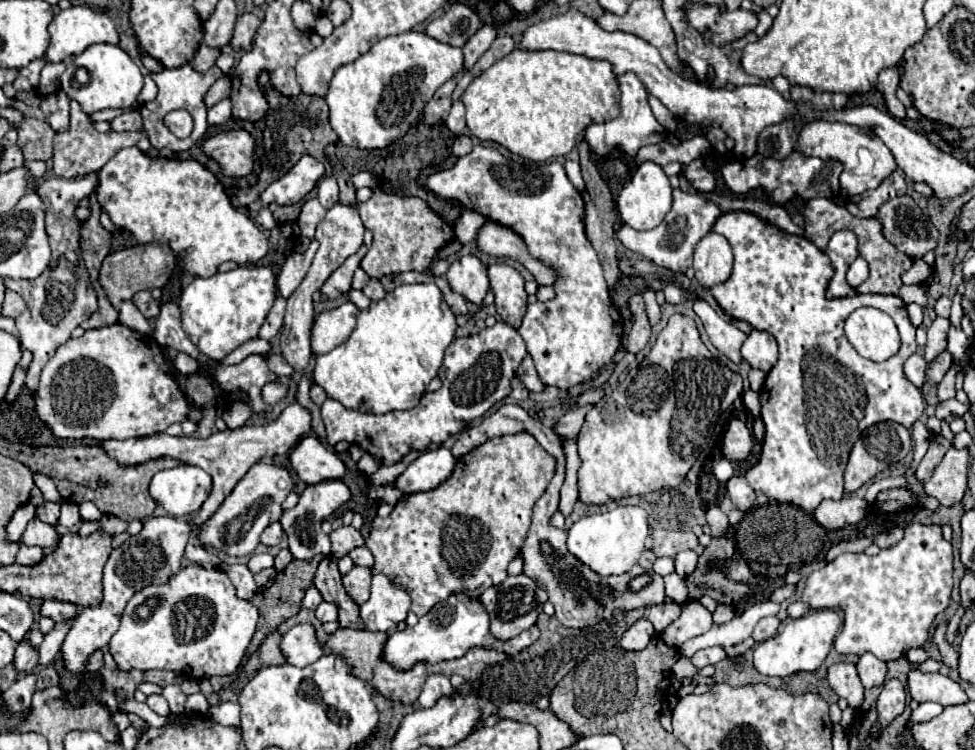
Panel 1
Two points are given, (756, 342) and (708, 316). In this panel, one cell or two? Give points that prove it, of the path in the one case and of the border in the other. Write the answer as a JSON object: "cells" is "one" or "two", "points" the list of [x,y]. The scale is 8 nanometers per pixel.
{"cells":"two","points":[[744,363],[744,359],[741,357],[740,350],[743,346],[743,343],[745,342],[745,339],[747,338],[747,335]]}

